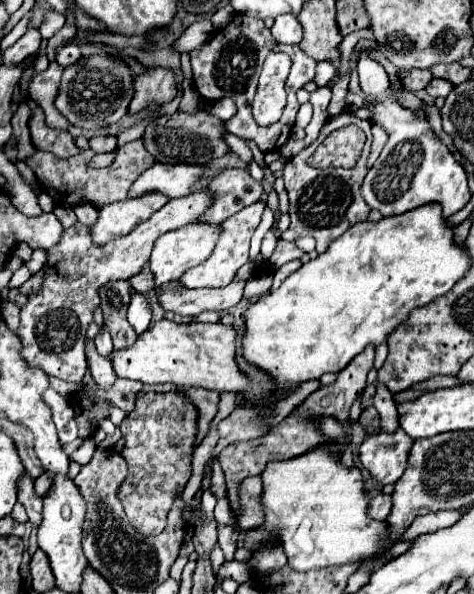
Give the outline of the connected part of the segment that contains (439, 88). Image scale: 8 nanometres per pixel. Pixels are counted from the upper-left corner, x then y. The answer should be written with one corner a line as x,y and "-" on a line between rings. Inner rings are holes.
434,78
434,82
430,82
430,86
426,88
426,92
428,92
430,96
434,96
434,98
438,98
438,96
444,96
444,98
446,98
452,88
454,88
454,86
452,86
450,82
446,82
446,80
442,80
442,78

